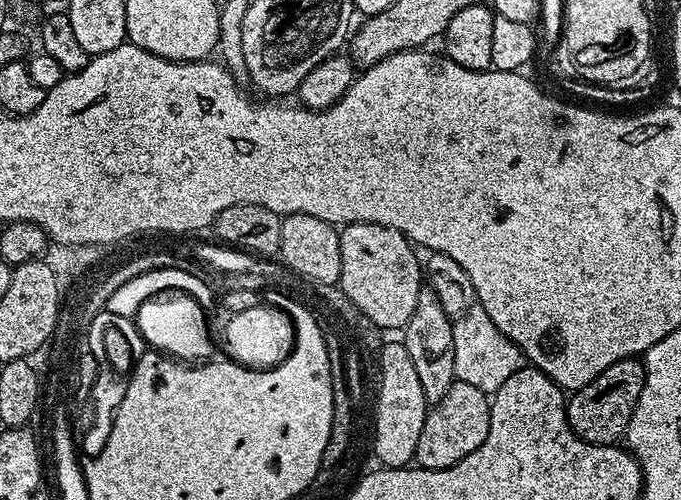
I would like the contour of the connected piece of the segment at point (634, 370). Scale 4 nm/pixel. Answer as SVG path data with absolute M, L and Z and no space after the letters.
M639 359L619 360L606 366L606 370L602 370L594 382L582 386L567 397L568 425L574 434L578 434L578 438L591 444L615 445L623 441L634 414L634 406L638 406L643 385L644 366Z

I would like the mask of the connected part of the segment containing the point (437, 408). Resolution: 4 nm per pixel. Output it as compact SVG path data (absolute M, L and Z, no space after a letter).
M457 380L437 404L429 407L422 434L418 438L415 463L422 468L442 470L462 462L466 454L474 454L474 450L486 442L486 434L490 434L491 409L489 393Z

